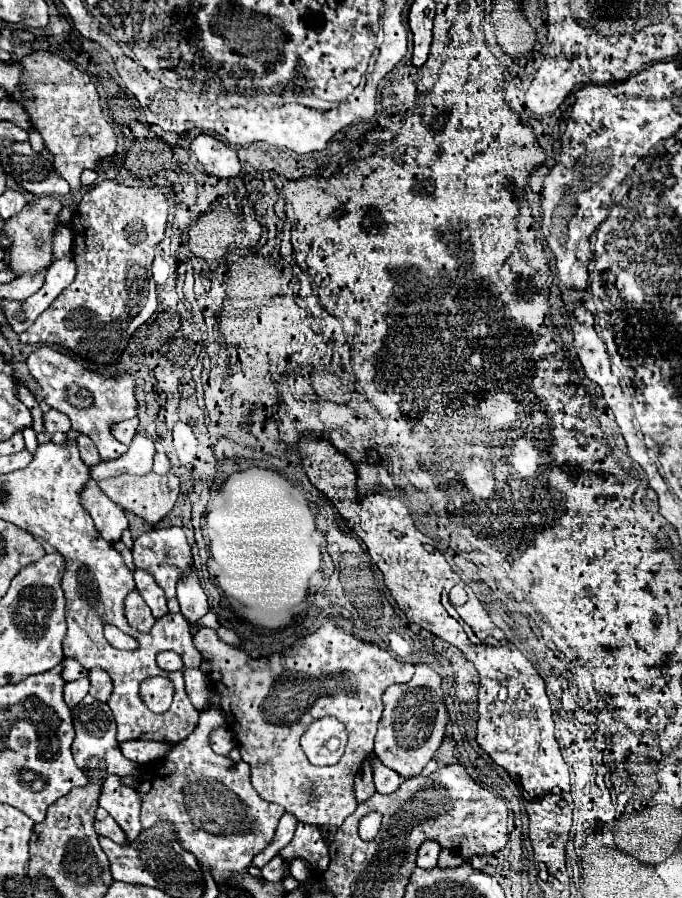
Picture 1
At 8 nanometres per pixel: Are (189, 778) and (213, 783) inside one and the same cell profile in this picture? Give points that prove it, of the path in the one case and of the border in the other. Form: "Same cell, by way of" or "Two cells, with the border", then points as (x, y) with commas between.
Same cell, by way of (201, 782)

